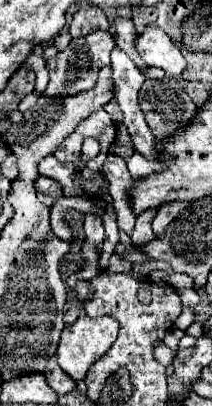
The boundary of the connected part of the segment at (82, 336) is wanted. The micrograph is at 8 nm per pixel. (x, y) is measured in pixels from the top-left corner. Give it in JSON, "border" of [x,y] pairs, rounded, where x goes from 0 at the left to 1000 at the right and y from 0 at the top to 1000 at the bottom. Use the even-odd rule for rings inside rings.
{"border":[[[373,781],[288,820],[269,894],[354,938],[401,933],[420,904],[542,845],[552,810],[533,781]]]}

